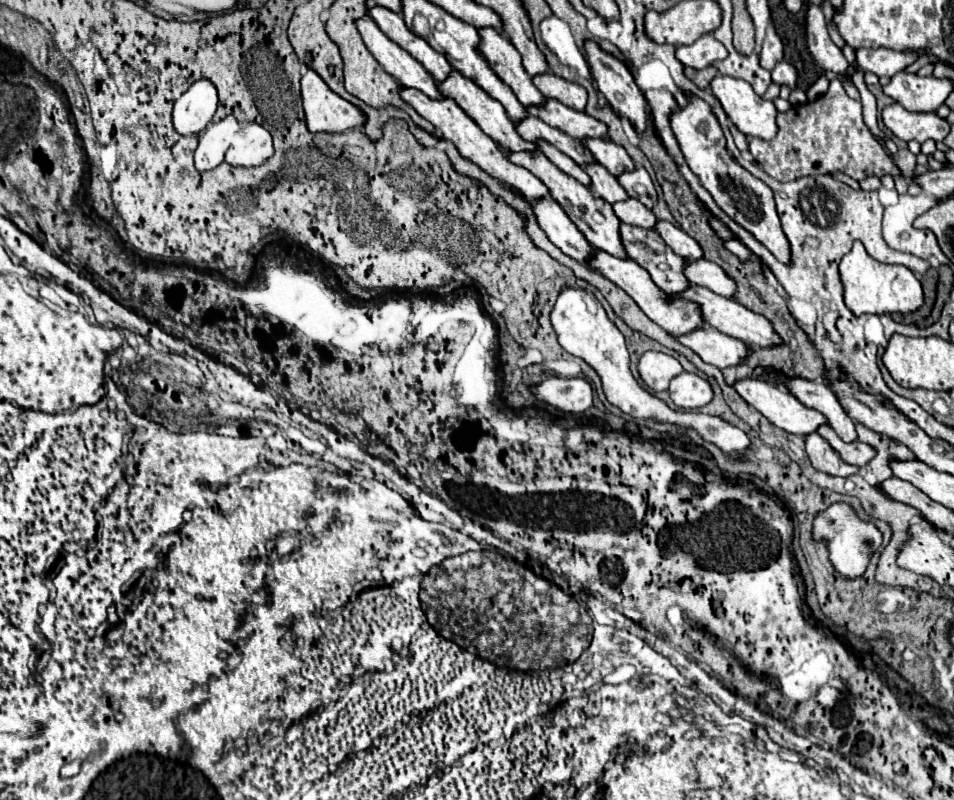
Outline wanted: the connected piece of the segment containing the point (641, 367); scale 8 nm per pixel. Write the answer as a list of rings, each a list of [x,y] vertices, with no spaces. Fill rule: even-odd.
[[[646,352],[638,362],[638,372],[648,388],[660,392],[660,390],[668,390],[670,380],[682,374],[682,366],[676,358],[668,354]]]

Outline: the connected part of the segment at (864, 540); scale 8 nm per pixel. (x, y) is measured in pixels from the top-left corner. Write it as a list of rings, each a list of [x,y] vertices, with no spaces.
[[[834,502],[826,510],[822,510],[814,516],[812,540],[826,542],[828,558],[830,558],[834,570],[846,580],[862,578],[870,564],[872,554],[882,550],[882,532],[878,530],[878,526],[872,522],[860,520],[856,510],[846,502]]]

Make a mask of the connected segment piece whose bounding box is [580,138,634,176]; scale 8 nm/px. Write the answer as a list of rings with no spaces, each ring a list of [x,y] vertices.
[[[606,138],[604,140],[580,140],[580,142],[584,144],[584,148],[588,148],[592,152],[594,160],[598,164],[602,164],[614,176],[634,168],[634,162],[626,154],[626,150]]]

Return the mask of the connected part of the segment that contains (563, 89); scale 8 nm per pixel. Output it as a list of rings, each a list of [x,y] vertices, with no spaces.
[[[544,72],[540,76],[532,76],[532,82],[542,92],[544,98],[554,98],[574,110],[584,110],[584,106],[586,106],[588,92],[580,84],[566,82],[564,78],[550,74],[550,72]]]

